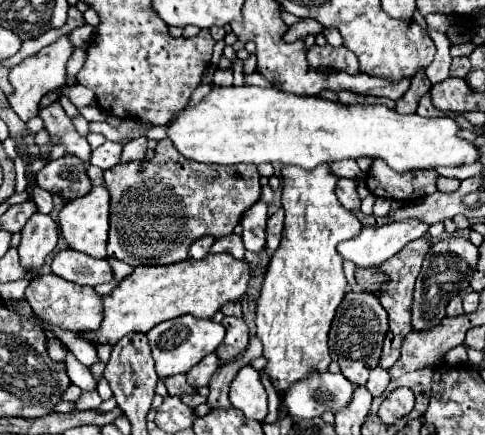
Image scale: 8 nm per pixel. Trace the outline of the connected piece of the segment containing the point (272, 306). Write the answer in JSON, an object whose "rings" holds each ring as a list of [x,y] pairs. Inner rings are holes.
{"rings":[[[283,166],[281,168],[283,180],[283,194],[281,194],[281,208],[285,210],[285,230],[283,242],[279,250],[275,250],[259,296],[259,312],[257,312],[257,336],[263,342],[263,356],[269,360],[265,372],[271,376],[277,392],[281,394],[293,382],[305,378],[311,368],[325,372],[331,364],[327,334],[331,320],[335,316],[337,306],[341,304],[347,292],[347,280],[343,274],[343,258],[339,258],[337,244],[343,240],[353,238],[363,228],[355,214],[345,210],[335,196],[335,186],[339,176],[331,172],[327,166],[317,166],[315,170],[303,170],[297,166]]]}

